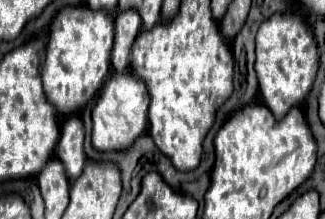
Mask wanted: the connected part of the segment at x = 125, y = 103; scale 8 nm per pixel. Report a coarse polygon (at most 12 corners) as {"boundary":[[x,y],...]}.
{"boundary":[[113,72],[93,108],[97,152],[129,150],[147,130],[149,94]]}

